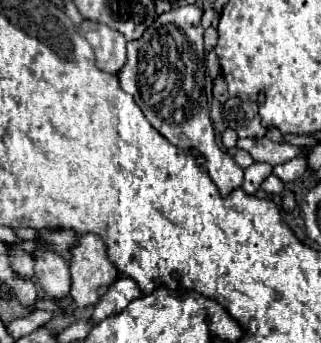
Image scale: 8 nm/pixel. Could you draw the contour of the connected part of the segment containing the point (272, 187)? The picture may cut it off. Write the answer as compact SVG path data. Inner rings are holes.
M270 175L268 179L264 179L262 183L262 189L268 193L268 195L276 195L276 193L282 193L282 181L274 175Z

